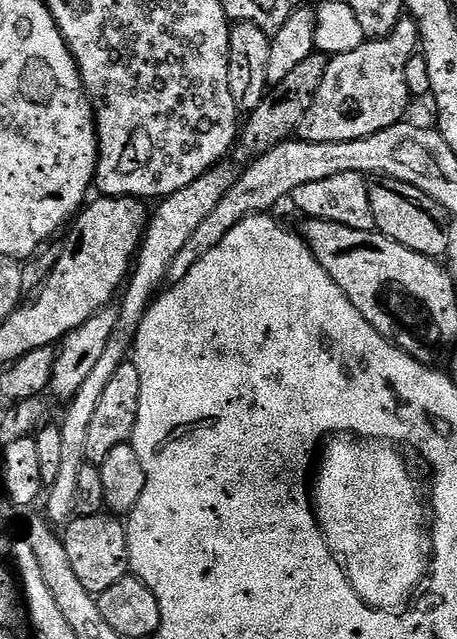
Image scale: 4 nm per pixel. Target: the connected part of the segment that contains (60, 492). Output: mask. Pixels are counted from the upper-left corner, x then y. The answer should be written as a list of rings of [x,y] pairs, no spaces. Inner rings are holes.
[[[222,160],[210,168],[206,174],[199,176],[199,180],[187,184],[187,188],[160,199],[156,203],[157,211],[155,209],[152,211],[150,222],[141,242],[141,249],[138,251],[131,275],[123,290],[123,297],[120,299],[122,302],[121,306],[119,305],[115,332],[111,332],[111,340],[107,340],[107,352],[103,352],[103,357],[96,362],[91,376],[87,376],[87,381],[84,384],[79,384],[79,392],[73,398],[68,399],[66,406],[69,407],[65,410],[65,419],[60,419],[59,422],[63,432],[63,456],[59,460],[59,476],[55,480],[55,484],[48,487],[47,497],[43,502],[44,517],[54,527],[68,526],[77,514],[75,496],[79,492],[79,472],[87,465],[85,456],[87,435],[91,429],[91,420],[95,416],[95,408],[99,405],[99,399],[103,397],[107,383],[130,357],[133,341],[137,338],[137,329],[141,327],[143,316],[153,305],[157,295],[162,293],[175,256],[186,247],[187,240],[190,240],[191,236],[198,231],[199,224],[207,219],[211,212],[215,211],[219,202],[223,200],[223,196],[226,196],[227,192],[236,184],[238,175],[238,168],[233,167],[229,160]]]

